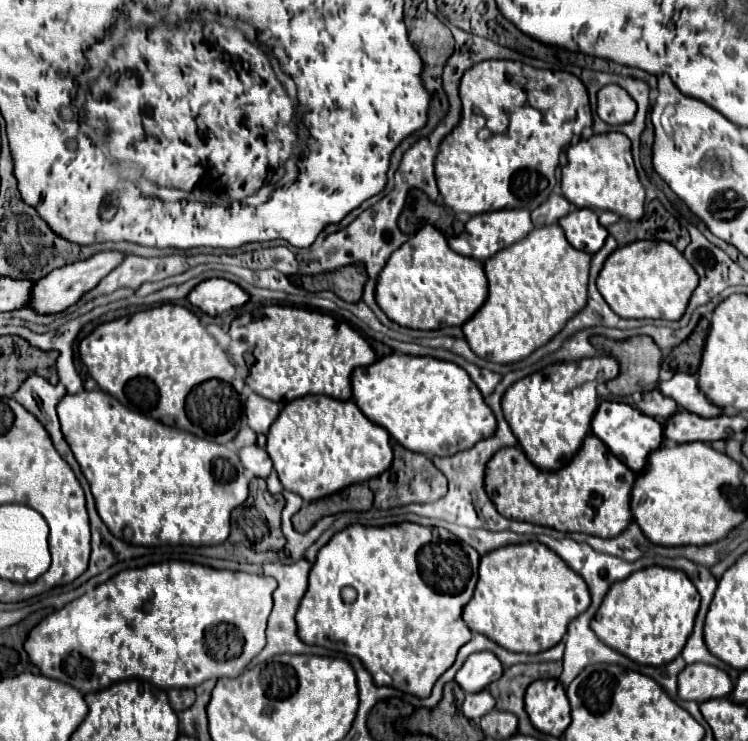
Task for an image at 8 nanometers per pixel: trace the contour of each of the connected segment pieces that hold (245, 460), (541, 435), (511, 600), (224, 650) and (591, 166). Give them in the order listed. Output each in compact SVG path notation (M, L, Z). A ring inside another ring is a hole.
M252 445L252 447L244 447L240 451L240 461L242 465L254 475L254 477L262 477L266 479L272 471L272 461L268 457L268 453L258 447L258 445Z
M590 357L574 363L556 363L550 365L538 373L532 373L524 377L522 381L514 383L506 393L504 393L504 415L508 425L512 427L512 433L516 435L520 447L524 449L526 457L544 471L558 471L562 465L568 465L572 457L578 453L582 447L582 441L590 433L590 423L592 417L598 409L598 391L596 387L600 383L606 383L614 377L618 377L620 365L614 357Z
M538 541L506 545L480 559L480 579L474 597L462 611L464 623L494 643L514 653L540 653L554 647L566 633L568 623L590 605L586 583L572 573Z
M186 561L128 569L44 617L28 633L24 649L42 675L68 683L82 693L106 689L122 679L148 681L160 689L186 689L208 679L238 677L266 645L264 629L272 611L274 589L276 579L272 577L218 571Z
M616 131L594 135L572 145L566 157L568 165L562 167L562 193L576 209L612 211L628 221L640 221L644 217L646 195L632 161L632 145L628 137Z

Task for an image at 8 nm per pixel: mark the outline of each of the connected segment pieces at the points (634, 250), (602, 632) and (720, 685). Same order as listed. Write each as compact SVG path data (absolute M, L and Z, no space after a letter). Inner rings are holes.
M634 241L632 245L618 247L604 263L600 275L598 275L598 289L604 297L604 301L610 305L610 309L624 317L624 319L668 319L668 321L678 321L686 307L688 301L698 285L696 271L692 265L688 265L686 257L674 247L668 245L666 241Z
M648 567L610 587L590 627L602 643L640 665L666 665L676 659L692 633L700 595L684 573L676 569Z
M706 663L686 665L678 675L678 695L684 701L704 703L708 699L726 697L730 691L732 681L728 673Z

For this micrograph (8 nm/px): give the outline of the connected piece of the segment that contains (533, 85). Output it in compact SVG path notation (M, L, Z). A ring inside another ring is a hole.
M482 61L468 69L464 73L460 83L460 99L462 99L462 121L460 125L442 141L440 145L440 157L436 157L436 181L440 195L444 197L444 205L450 207L456 213L468 213L468 215L480 215L488 211L500 211L500 209L536 209L540 207L550 195L556 185L556 167L558 167L558 155L564 145L572 141L572 137L580 137L586 127L592 127L592 109L588 101L588 91L584 89L584 83L566 71L550 71L550 69L534 69L524 63L514 61Z

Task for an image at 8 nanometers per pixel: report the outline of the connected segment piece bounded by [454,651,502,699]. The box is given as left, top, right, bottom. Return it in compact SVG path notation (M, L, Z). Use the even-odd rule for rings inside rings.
M480 651L470 655L464 665L458 669L454 681L462 687L465 699L468 693L478 693L482 689L486 689L492 681L496 681L502 673L502 665L500 661L496 661L494 653L488 651Z

